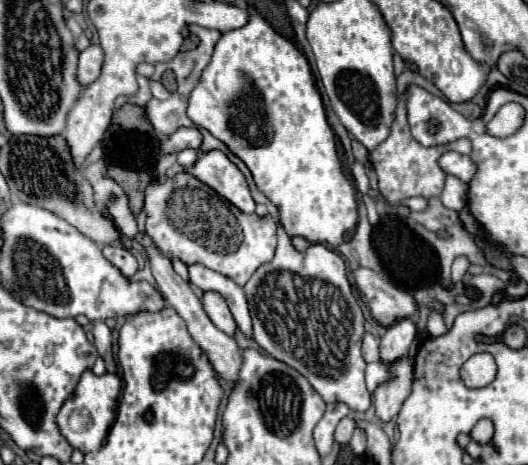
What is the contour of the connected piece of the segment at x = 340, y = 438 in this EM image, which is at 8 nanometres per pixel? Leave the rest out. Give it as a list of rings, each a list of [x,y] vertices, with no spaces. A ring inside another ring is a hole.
[[[344,418],[340,420],[340,424],[336,426],[336,432],[334,432],[334,440],[338,444],[348,444],[350,438],[352,438],[352,432],[354,432],[354,420],[352,418]]]

